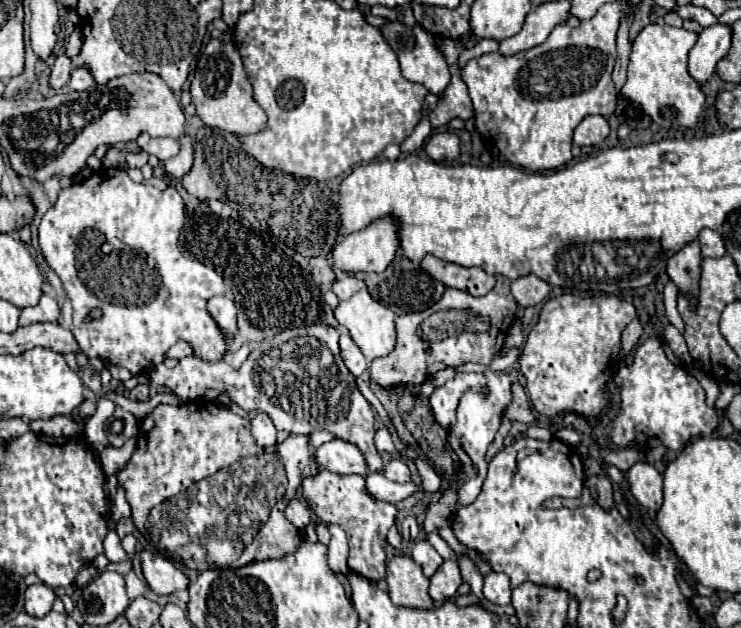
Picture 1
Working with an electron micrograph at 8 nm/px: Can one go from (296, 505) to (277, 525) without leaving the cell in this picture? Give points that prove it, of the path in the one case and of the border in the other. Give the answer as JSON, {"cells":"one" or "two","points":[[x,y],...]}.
{"cells":"two","points":[[286,502],[285,517],[299,531],[302,532]]}

